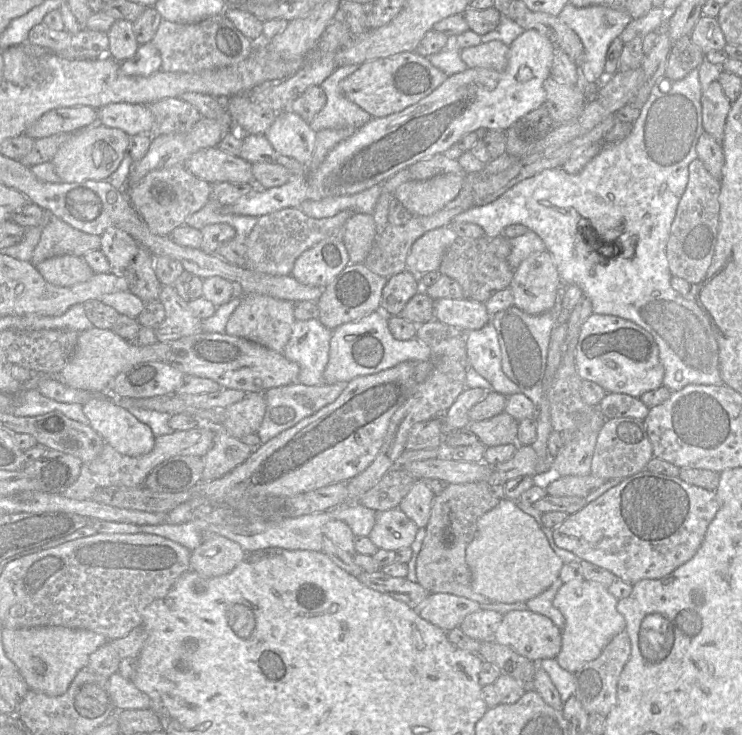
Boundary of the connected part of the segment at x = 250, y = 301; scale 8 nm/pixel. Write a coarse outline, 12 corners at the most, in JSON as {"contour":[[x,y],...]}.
{"contour":[[243,295],[224,333],[282,354],[295,304]]}

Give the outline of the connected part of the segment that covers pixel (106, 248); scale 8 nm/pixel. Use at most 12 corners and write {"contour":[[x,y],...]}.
{"contour":[[109,227],[99,250],[109,273],[122,275],[140,244],[121,229]]}

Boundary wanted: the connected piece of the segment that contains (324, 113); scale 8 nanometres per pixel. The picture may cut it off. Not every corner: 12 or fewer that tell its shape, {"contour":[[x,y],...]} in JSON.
{"contour":[[359,65],[338,66],[320,85],[327,101],[308,125],[359,128],[372,116],[348,100],[340,83]]}

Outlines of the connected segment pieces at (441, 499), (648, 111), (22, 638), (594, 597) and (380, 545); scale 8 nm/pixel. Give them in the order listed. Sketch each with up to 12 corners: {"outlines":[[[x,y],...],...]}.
{"outlines":[[[488,482],[435,495],[416,562],[430,594],[480,604],[466,548],[501,500]],[[697,68],[629,135],[453,218],[540,236],[563,289],[652,335],[671,392],[724,385],[671,225],[704,132]],[[62,626],[2,629],[29,689],[64,694],[107,642]],[[574,580],[553,605],[565,619],[555,658],[574,674],[626,621],[608,588]],[[399,508],[377,512],[378,549],[410,547],[418,526]]]}

